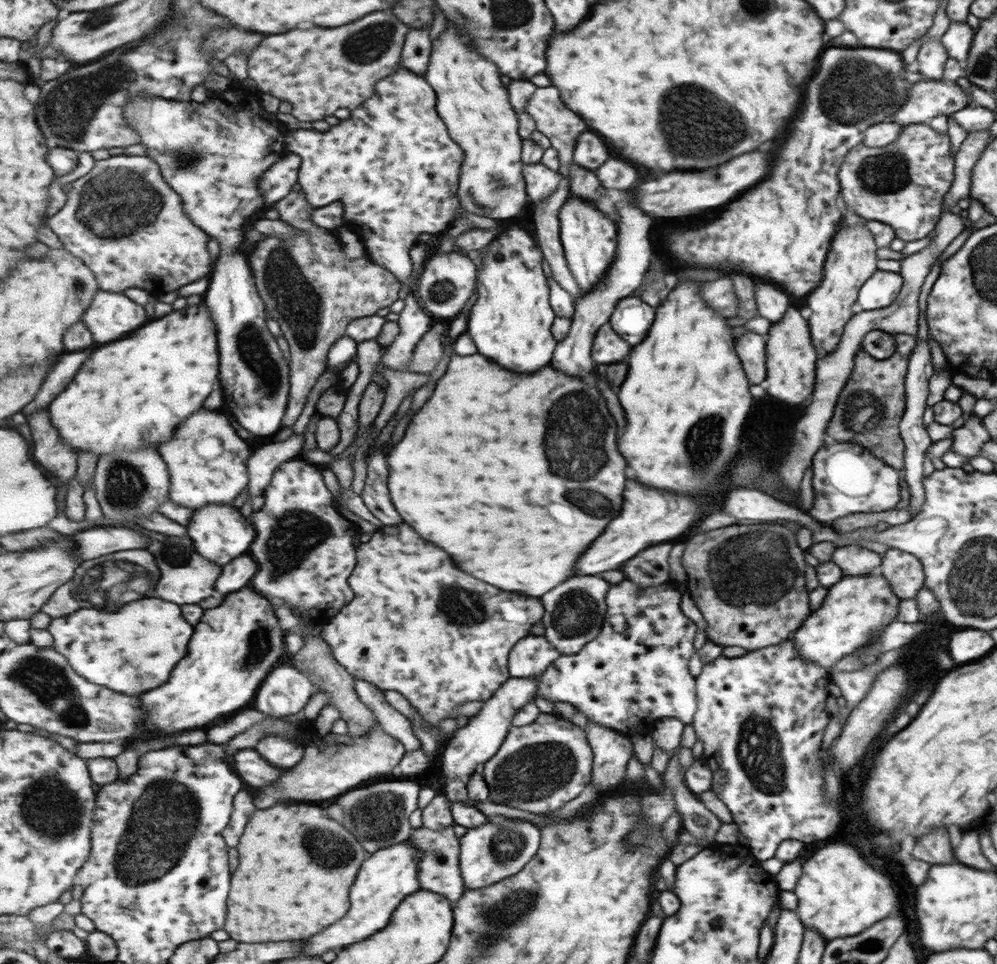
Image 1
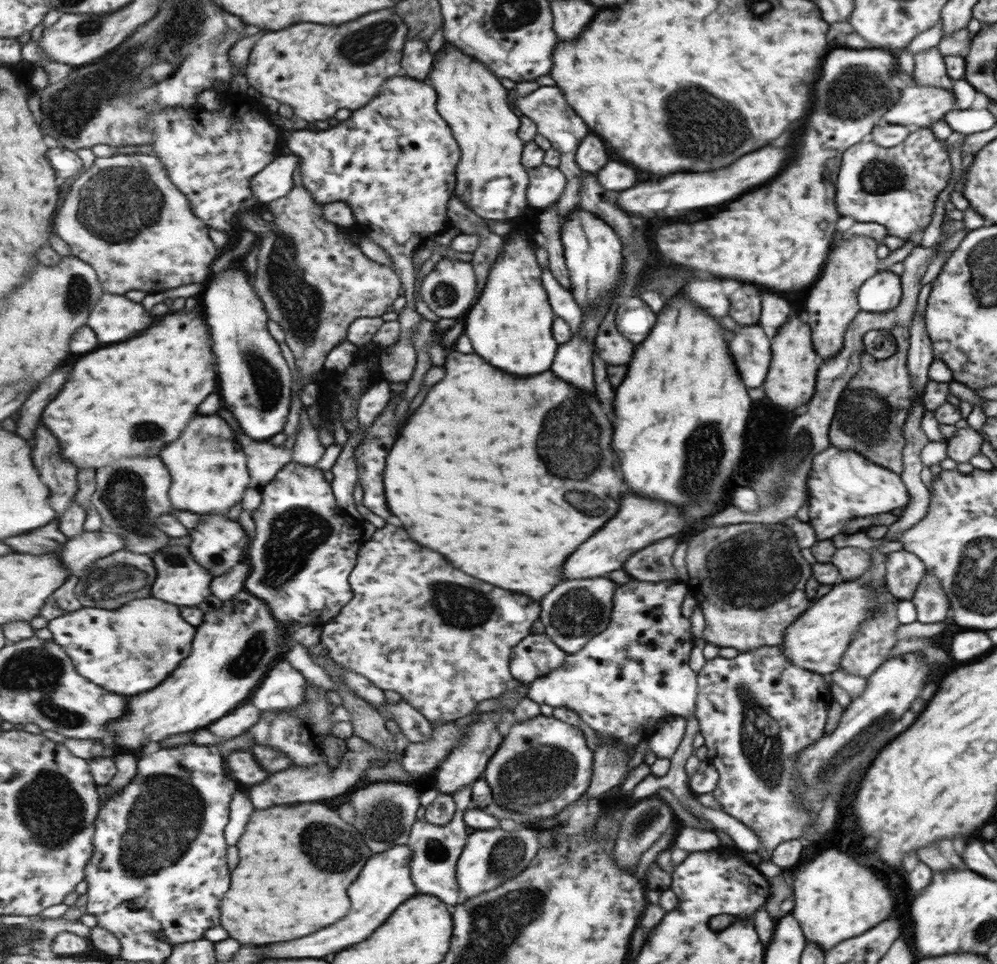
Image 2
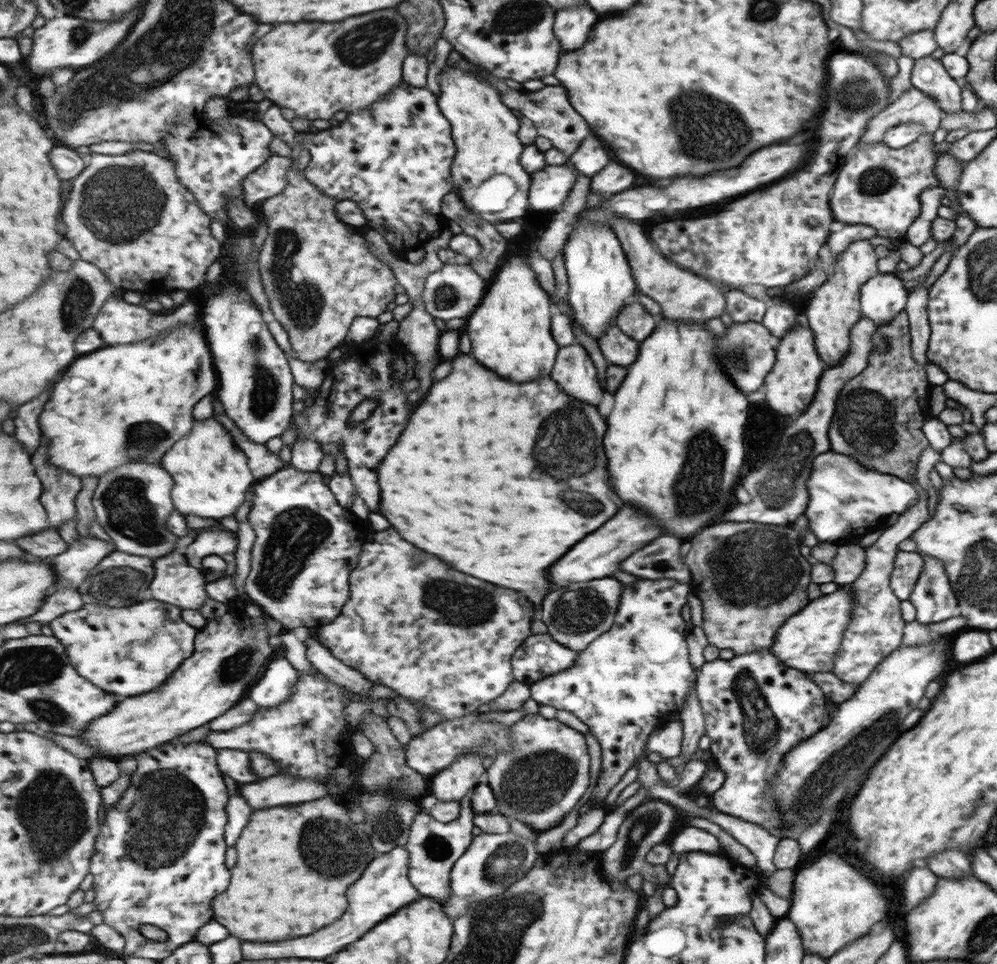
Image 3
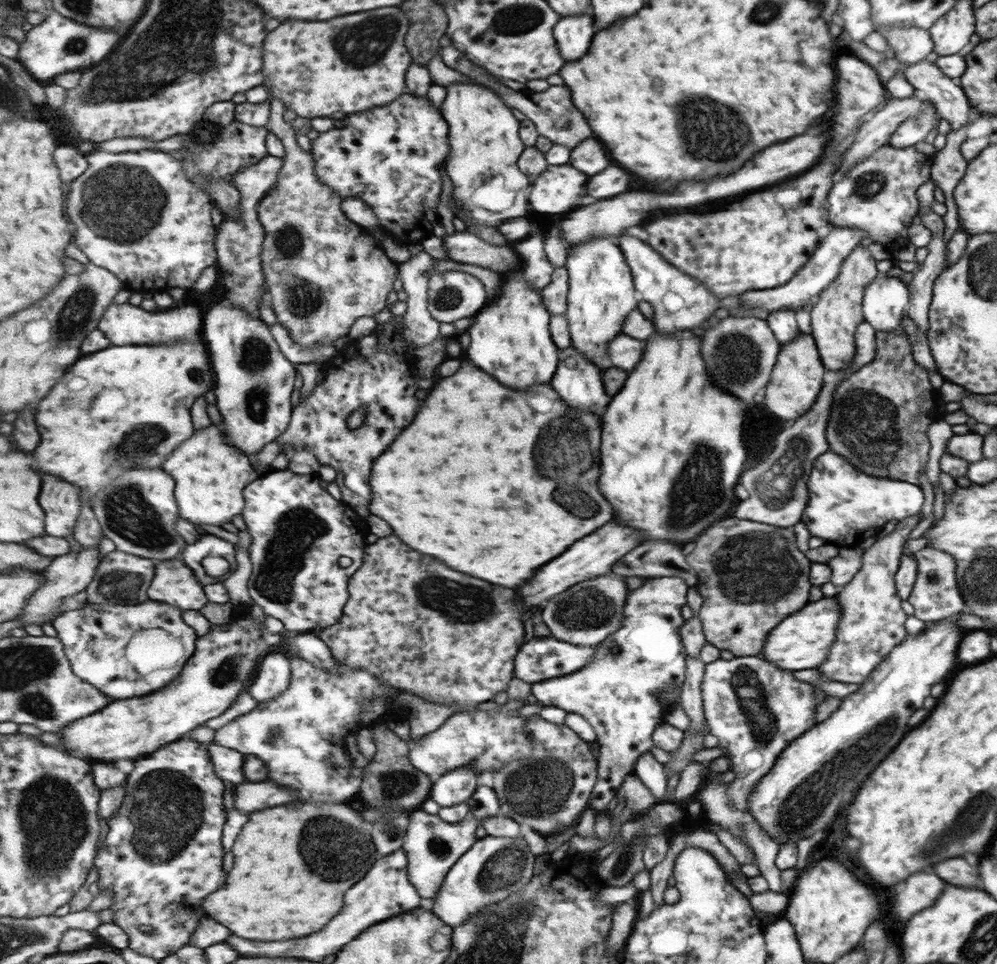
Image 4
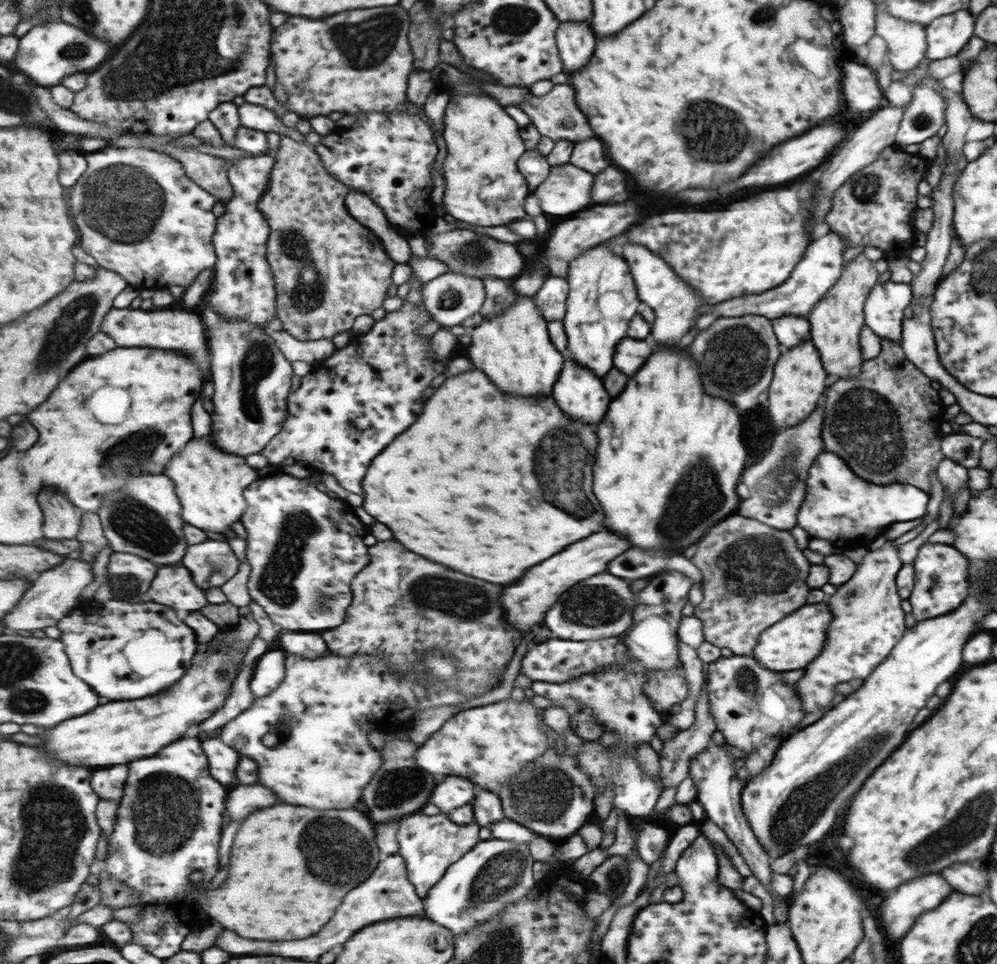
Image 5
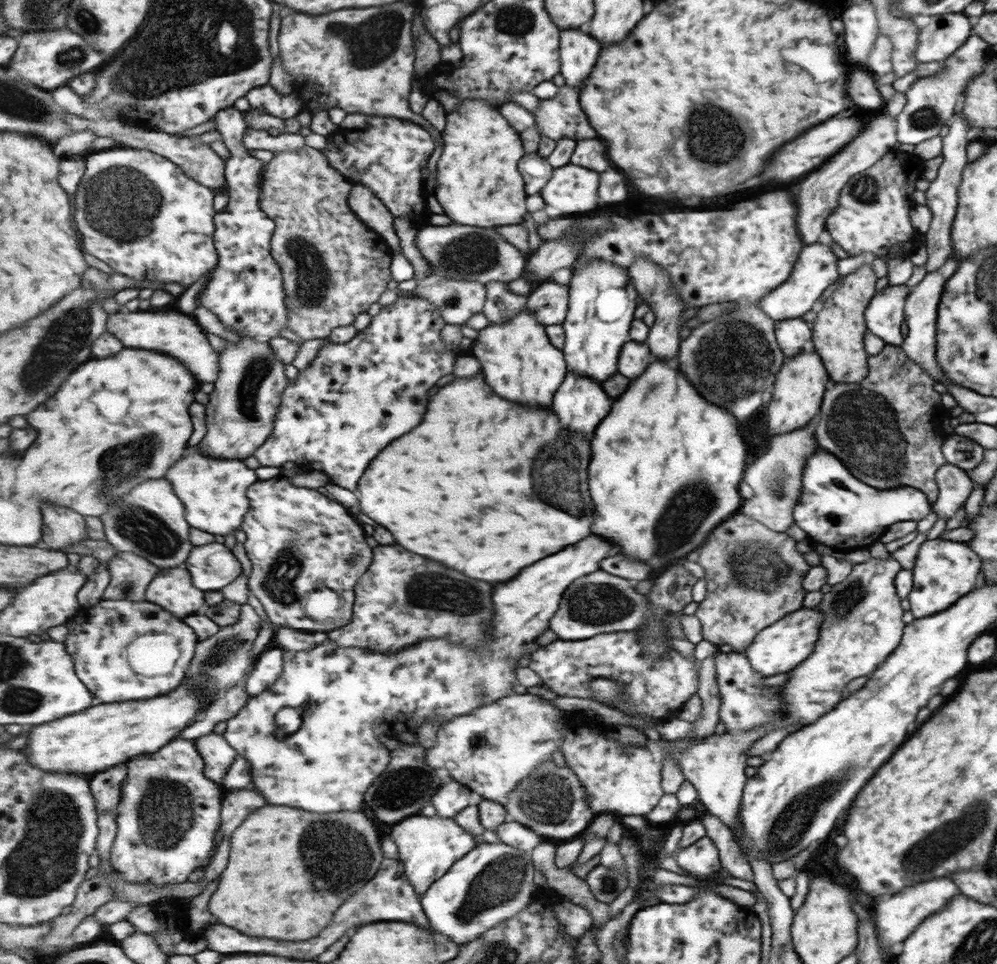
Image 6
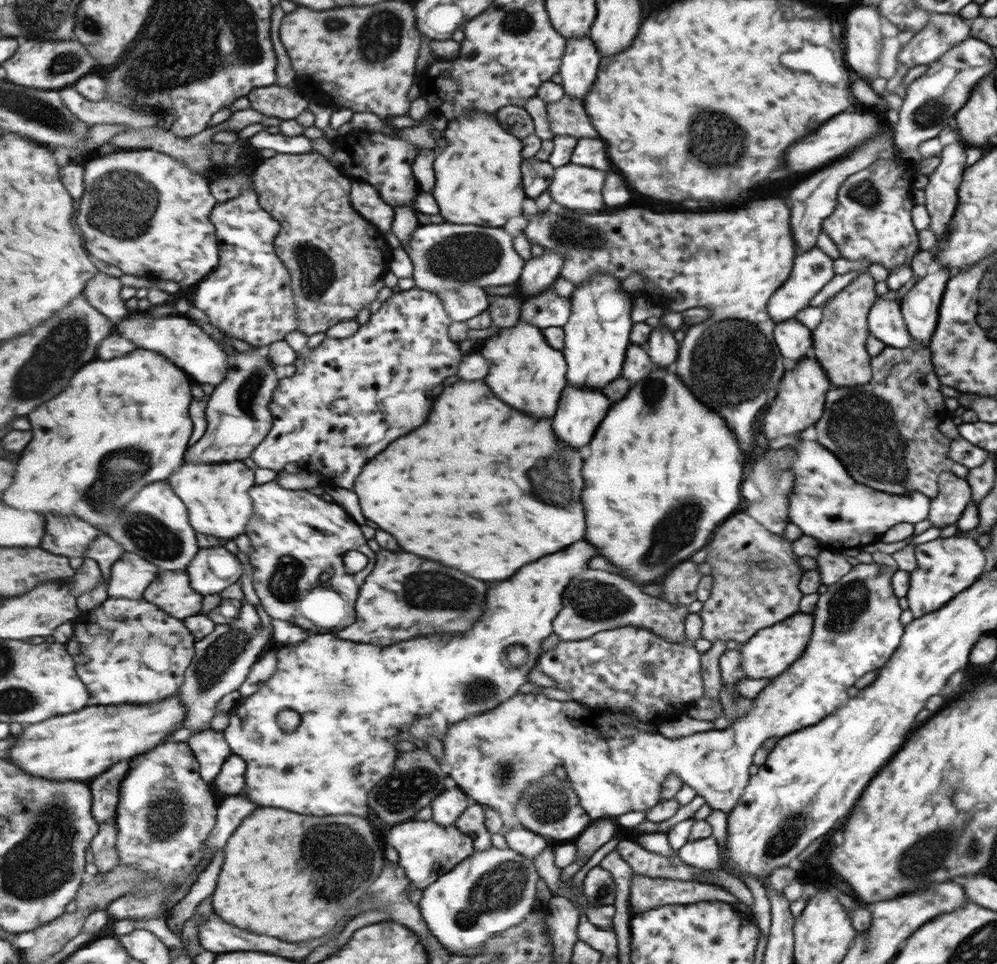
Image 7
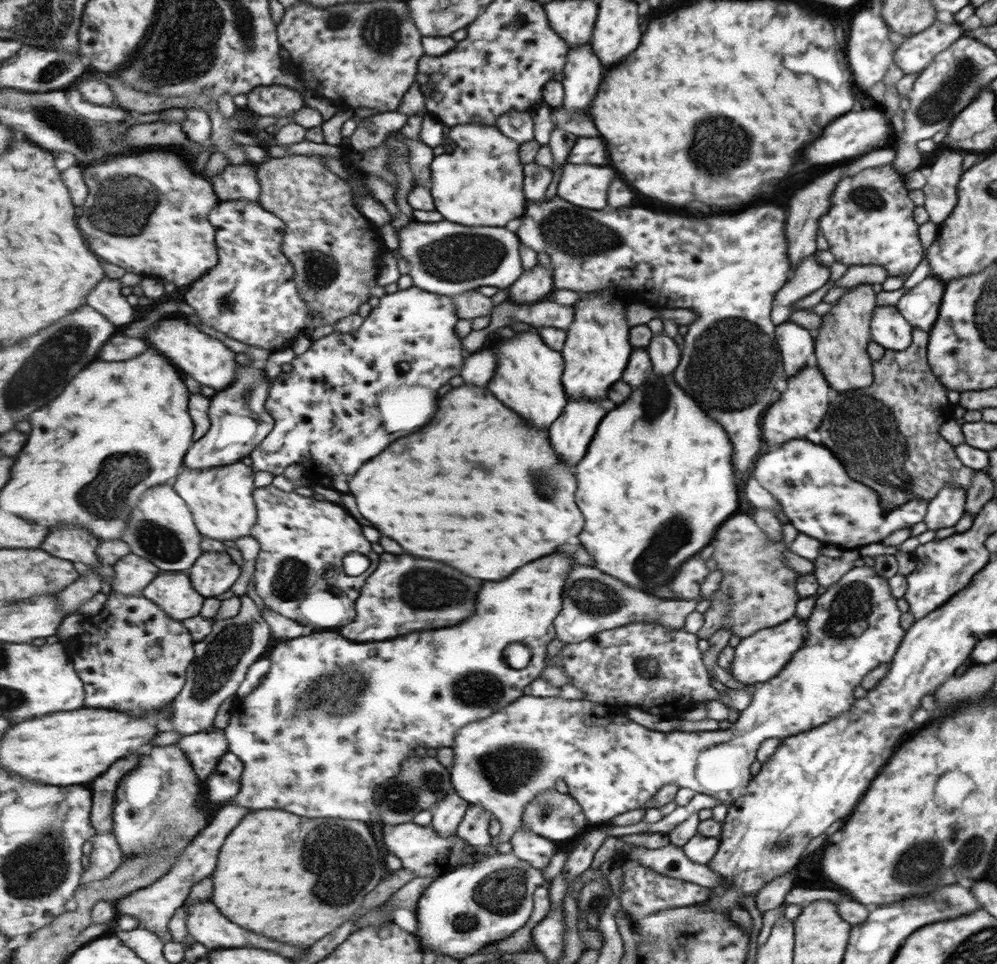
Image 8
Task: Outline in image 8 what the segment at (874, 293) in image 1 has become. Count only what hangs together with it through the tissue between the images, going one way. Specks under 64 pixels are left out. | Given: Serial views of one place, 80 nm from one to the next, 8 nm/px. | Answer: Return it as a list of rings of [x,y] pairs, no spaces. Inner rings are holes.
[[[876,306],[871,313],[869,328],[874,343],[884,350],[903,351],[912,341],[912,326],[894,306]]]

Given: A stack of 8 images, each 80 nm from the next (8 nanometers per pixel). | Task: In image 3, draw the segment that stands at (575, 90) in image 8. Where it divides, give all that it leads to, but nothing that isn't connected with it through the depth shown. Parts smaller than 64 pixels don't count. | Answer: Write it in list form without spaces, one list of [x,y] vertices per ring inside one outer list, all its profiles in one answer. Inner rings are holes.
[[[575,6],[558,10],[555,19],[555,34],[561,41],[563,51],[577,50],[591,30],[597,16],[587,6]]]

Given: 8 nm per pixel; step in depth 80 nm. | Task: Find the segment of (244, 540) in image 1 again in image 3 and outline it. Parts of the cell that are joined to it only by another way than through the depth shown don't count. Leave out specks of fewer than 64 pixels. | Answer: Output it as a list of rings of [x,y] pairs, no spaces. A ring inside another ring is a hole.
[[[201,529],[195,536],[197,540],[187,548],[187,556],[191,556],[191,564],[195,564],[195,568],[201,568],[203,560],[207,556],[220,556],[227,560],[227,570],[225,572],[207,572],[207,580],[219,580],[225,576],[231,576],[237,570],[237,562],[235,562],[235,552],[237,552],[239,544],[239,535],[231,530],[217,529]]]

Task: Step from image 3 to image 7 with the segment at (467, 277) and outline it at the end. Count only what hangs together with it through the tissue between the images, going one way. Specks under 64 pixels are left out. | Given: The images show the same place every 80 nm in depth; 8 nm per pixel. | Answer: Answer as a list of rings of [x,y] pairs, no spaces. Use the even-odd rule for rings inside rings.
[[[465,284],[458,289],[447,289],[436,293],[442,298],[447,314],[455,322],[467,322],[483,314],[490,306],[485,287]]]

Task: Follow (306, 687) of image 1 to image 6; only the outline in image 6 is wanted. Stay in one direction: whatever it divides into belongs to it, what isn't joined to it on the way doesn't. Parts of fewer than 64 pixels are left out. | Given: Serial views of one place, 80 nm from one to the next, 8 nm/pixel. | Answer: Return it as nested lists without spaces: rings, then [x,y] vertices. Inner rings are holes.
[[[278,647],[258,657],[246,680],[245,690],[250,697],[263,694],[280,679],[284,671],[284,654],[285,650]]]

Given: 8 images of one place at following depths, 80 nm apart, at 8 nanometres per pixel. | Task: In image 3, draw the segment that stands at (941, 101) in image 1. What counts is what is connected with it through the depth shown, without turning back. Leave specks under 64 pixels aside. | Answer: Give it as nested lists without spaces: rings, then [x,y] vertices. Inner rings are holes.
[[[912,86],[868,120],[867,131],[858,143],[878,143],[888,128],[909,122],[922,124],[924,132],[932,135],[940,126],[942,115],[942,108],[933,96]]]

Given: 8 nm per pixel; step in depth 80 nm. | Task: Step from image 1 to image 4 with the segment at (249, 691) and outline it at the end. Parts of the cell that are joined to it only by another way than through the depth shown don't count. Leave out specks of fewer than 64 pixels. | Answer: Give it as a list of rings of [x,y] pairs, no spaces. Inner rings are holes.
[[[249,605],[234,606],[232,619],[223,626],[213,626],[209,636],[199,638],[199,648],[189,660],[187,668],[171,682],[171,686],[143,698],[119,700],[109,704],[103,712],[87,716],[61,732],[67,750],[87,754],[97,762],[137,760],[145,754],[157,752],[161,746],[181,740],[193,728],[229,710],[245,687],[249,687],[260,658],[267,655],[261,648],[263,625],[253,618]]]

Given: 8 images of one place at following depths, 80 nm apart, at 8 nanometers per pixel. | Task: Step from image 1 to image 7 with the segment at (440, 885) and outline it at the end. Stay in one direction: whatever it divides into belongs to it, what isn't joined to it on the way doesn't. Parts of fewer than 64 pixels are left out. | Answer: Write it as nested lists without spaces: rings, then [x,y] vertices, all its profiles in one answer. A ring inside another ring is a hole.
[[[415,818],[395,825],[386,837],[386,844],[394,846],[399,851],[399,866],[406,870],[407,876],[419,893],[441,876],[451,872],[457,864],[466,861],[476,851],[473,838],[463,834],[456,826],[443,828],[441,824],[435,824],[433,819],[421,821]]]

